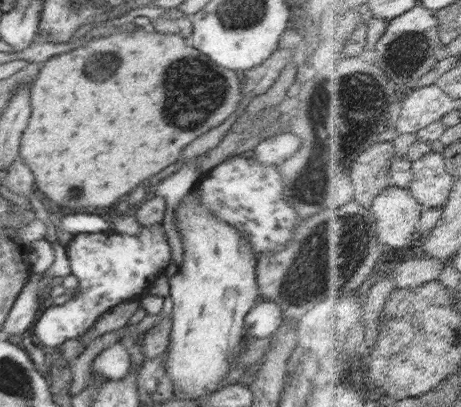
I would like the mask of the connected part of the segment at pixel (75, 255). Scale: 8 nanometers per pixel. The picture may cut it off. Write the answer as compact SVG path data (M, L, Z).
M162 223L151 227L142 225L141 228L138 236L111 232L79 233L69 241L67 256L71 275L78 278L78 287L72 290L73 298L68 302L43 309L38 322L33 325L34 333L47 350L83 335L96 319L114 306L137 299L168 267L171 252Z

